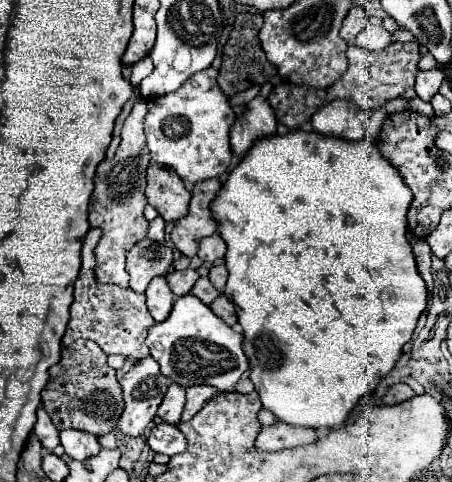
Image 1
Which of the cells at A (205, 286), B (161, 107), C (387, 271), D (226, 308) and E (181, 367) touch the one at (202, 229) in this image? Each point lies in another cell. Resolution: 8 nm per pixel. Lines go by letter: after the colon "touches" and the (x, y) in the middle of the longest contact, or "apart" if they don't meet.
A: apart
B: touches (203, 180)
C: touches (210, 209)
D: apart
E: apart

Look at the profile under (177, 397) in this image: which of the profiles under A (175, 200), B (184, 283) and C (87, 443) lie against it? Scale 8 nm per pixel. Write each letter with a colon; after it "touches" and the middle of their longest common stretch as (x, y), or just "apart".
A: apart
B: apart
C: apart

